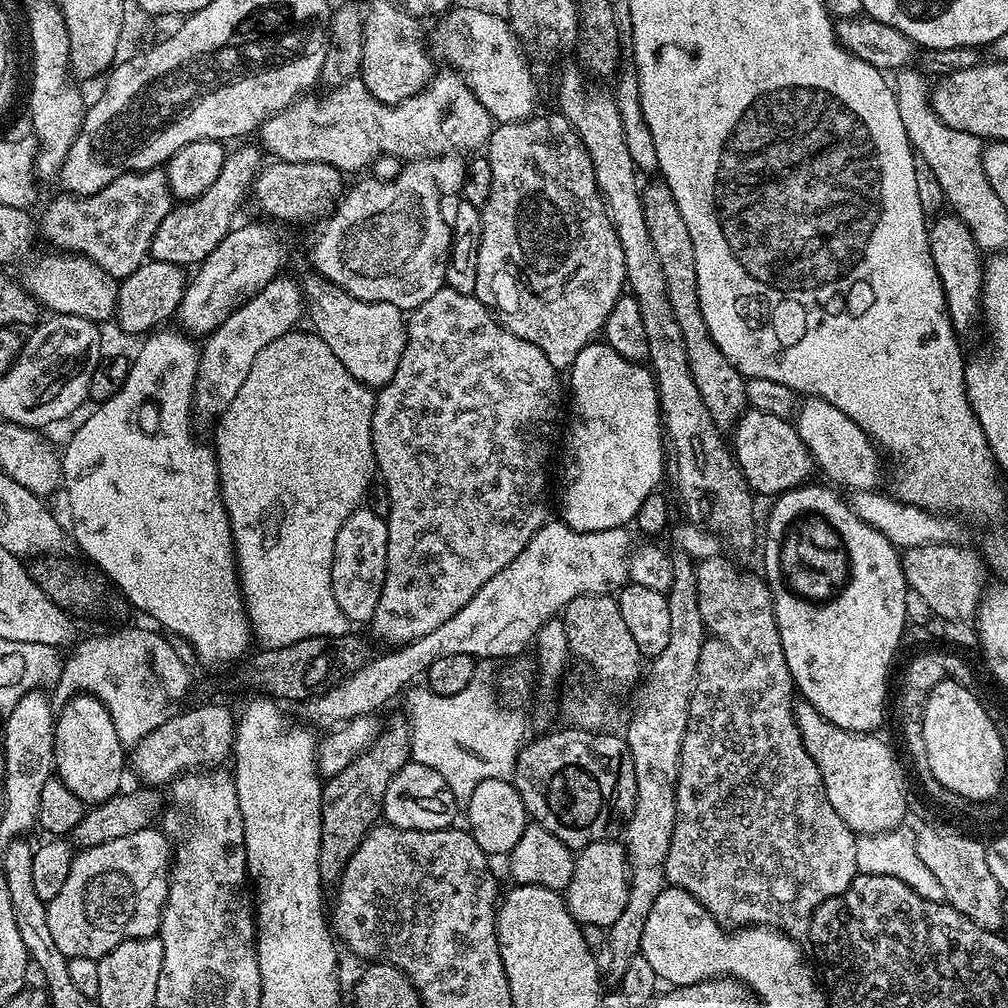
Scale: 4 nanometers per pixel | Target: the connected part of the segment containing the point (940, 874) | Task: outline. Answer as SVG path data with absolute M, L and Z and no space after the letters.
M940 822L924 824L921 828L917 827L915 833L918 858L922 858L922 862L934 874L934 878L938 878L938 886L942 886L944 900L949 906L966 914L966 918L970 918L970 922L978 922L978 926L991 932L1000 932L1004 924L1006 894L1000 889L998 882L994 882L994 877L990 875L990 866L986 862L986 854L984 853L985 845L977 841L972 834L945 831L945 827Z

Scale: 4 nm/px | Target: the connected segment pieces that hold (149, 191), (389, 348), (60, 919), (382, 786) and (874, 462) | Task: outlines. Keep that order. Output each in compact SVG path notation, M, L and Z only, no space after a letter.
M160 168L120 175L114 182L110 182L110 185L93 195L73 197L64 194L61 197L47 206L42 216L42 226L40 222L41 233L43 230L47 240L53 245L51 246L53 249L83 255L119 280L129 276L138 266L145 263L158 226L162 224L162 219L166 218L166 214L174 206L174 197L169 189L167 173Z
M315 278L316 280L303 281L302 291L306 297L306 316L312 319L311 327L316 335L334 350L334 358L354 374L354 378L366 387L379 390L388 384L398 370L398 362L402 358L402 350L408 341L408 326L406 314L398 306L390 306L390 302L366 302L354 298L338 285L331 284L329 280Z
M156 826L77 851L62 890L47 903L50 934L58 950L69 958L97 961L122 942L157 935L173 859L169 837Z
M403 715L396 716L392 721L387 721L386 726L381 727L380 734L376 741L362 753L346 770L342 770L336 776L327 777L323 785L322 794L322 838L320 839L320 853L318 854L318 870L320 871L321 881L325 885L332 886L339 881L342 870L354 854L354 850L360 844L364 835L373 828L381 819L384 811L384 799L386 798L386 786L390 786L390 778L402 770L402 766L409 763L411 757L411 731L409 721Z
M805 399L794 417L794 432L797 437L800 435L801 442L820 463L821 470L833 480L829 480L833 485L841 489L868 491L881 487L881 449L872 443L871 436L865 434L862 426L858 426L854 418L846 418L838 406L830 406L825 400Z

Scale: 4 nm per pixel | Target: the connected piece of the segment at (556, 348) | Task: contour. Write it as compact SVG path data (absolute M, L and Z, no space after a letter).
M552 110L549 116L533 114L527 120L519 120L513 124L496 124L492 130L492 137L486 145L486 157L493 171L493 184L490 186L488 200L482 207L480 221L482 234L478 246L478 282L474 295L487 306L488 311L510 334L518 338L526 338L526 342L534 342L546 358L557 370L571 369L574 358L578 358L580 351L593 343L603 333L604 323L614 302L626 288L626 258L622 258L622 242L618 242L618 234L614 234L608 211L604 205L602 194L598 190L598 182L594 178L594 166L590 162L590 154L586 154L586 146L582 138L570 126L565 116L559 111Z

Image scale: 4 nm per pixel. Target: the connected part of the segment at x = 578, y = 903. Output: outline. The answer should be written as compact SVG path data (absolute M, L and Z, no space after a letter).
M619 839L590 842L590 846L575 853L576 865L574 878L570 878L567 888L563 889L564 901L568 903L570 914L582 926L589 929L606 930L622 915L628 897L628 853Z

